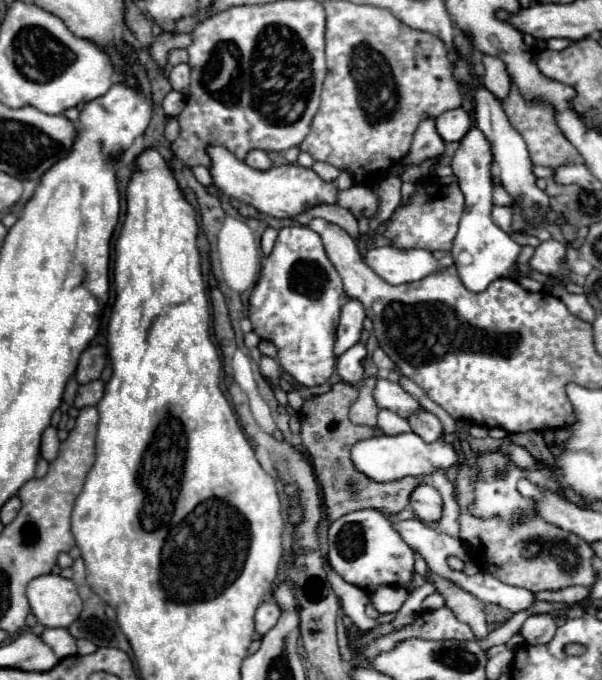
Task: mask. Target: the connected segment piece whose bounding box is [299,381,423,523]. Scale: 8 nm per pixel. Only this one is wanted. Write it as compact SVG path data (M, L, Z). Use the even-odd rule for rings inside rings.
M337 383L331 387L331 391L313 397L311 401L303 403L303 409L299 413L301 421L301 445L313 465L313 471L317 473L317 483L321 485L323 491L323 503L325 503L325 513L327 521L333 523L341 515L355 511L355 509L365 509L373 507L383 513L399 513L401 509L407 507L411 491L423 483L421 477L403 477L397 481L385 481L377 483L369 479L367 475L359 473L353 467L351 461L351 447L357 441L371 439L377 435L375 427L365 427L365 425L353 425L349 421L349 407L357 397L357 389L349 383ZM327 411L327 413L323 413Z

